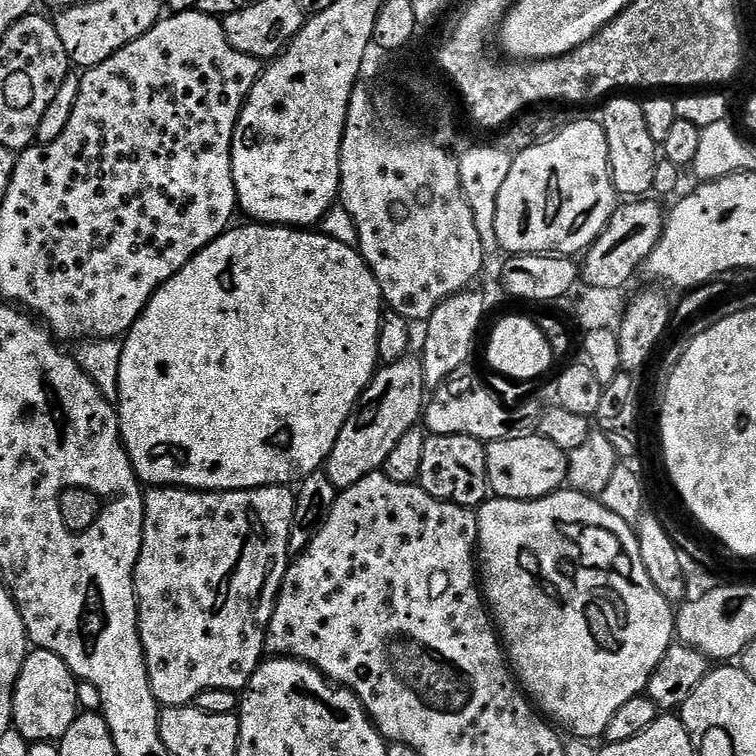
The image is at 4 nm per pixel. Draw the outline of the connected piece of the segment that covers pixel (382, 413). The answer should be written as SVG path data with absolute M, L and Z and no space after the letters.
M409 354L398 362L384 364L366 386L355 410L350 418L346 418L342 434L338 434L338 442L334 442L334 450L330 450L326 475L332 485L343 490L354 486L354 482L362 482L362 478L371 472L381 471L386 458L390 458L390 450L398 446L398 438L421 423L425 403L424 375L415 355Z

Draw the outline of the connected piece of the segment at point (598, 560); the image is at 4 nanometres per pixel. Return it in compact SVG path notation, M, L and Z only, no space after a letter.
M573 490L551 492L549 496L537 500L489 498L478 509L478 523L478 564L482 569L482 595L519 687L553 725L561 729L569 728L573 737L589 742L595 741L595 736L596 739L603 737L606 726L610 726L610 718L618 714L618 709L626 706L630 698L641 695L647 689L649 678L654 674L658 662L662 662L666 650L672 647L676 634L673 605L665 596L658 594L654 582L650 582L650 574L646 574L646 566L642 566L640 540L634 528L600 504L597 497Z

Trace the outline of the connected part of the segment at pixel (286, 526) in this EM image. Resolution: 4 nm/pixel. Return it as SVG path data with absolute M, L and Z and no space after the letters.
M288 486L251 488L245 492L194 492L190 488L153 488L144 493L144 529L142 550L138 554L136 573L132 585L136 591L136 609L140 623L140 645L144 651L144 665L148 667L150 690L156 703L164 708L183 708L191 705L206 690L221 688L239 693L250 682L266 656L266 632L268 620L276 606L276 596L290 563L288 539L294 518L296 497Z

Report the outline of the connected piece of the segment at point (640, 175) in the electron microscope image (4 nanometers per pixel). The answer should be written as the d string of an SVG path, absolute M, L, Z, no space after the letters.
M620 94L612 98L617 98L617 100L609 99L607 101L609 104L604 108L602 123L606 134L606 146L610 154L613 186L621 197L644 198L652 192L658 146L654 142L654 138L650 138L650 130L646 130L643 103L639 99L631 100L628 96L631 95Z

